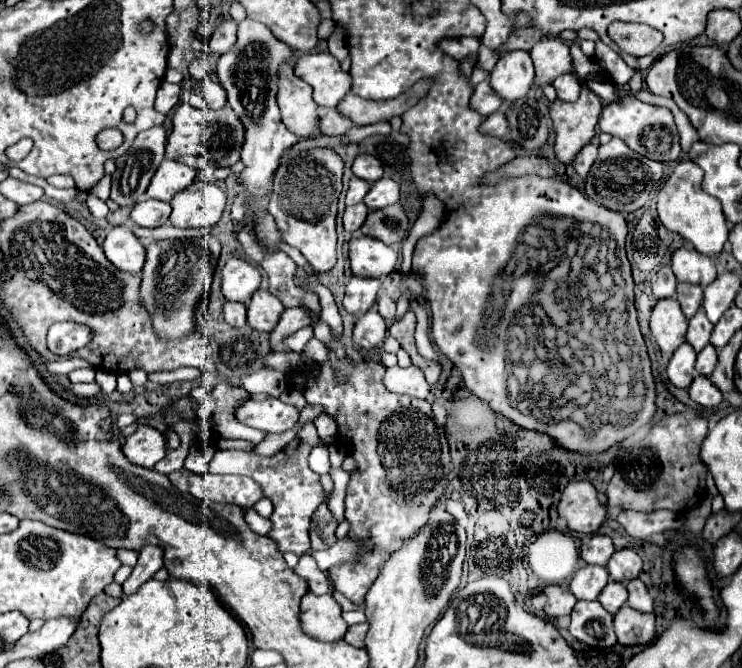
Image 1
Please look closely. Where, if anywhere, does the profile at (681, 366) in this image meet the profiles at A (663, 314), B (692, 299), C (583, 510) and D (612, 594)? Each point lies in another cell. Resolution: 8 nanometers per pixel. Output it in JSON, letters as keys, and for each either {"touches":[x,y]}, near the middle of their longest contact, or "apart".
{"A":{"touches":[677,348]},"B":"apart","C":"apart","D":"apart"}

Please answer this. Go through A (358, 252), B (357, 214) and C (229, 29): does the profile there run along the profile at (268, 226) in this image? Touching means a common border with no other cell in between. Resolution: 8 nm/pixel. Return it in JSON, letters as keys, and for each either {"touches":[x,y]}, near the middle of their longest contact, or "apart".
{"A":"apart","B":"apart","C":{"touches":[234,42]}}

